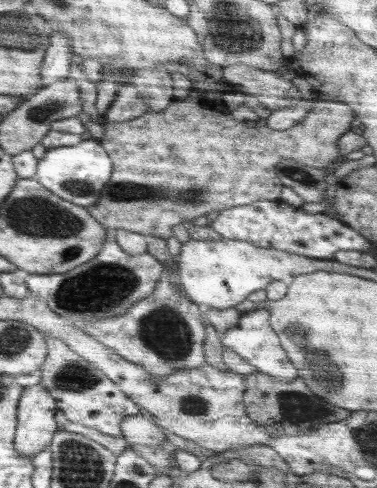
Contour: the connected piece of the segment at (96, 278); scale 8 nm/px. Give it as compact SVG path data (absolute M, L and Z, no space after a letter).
M108 232L102 249L90 261L61 274L29 273L25 282L30 295L42 300L54 313L76 324L124 315L135 303L151 295L162 272L163 265L153 255L147 251L126 253L118 245L116 236Z

